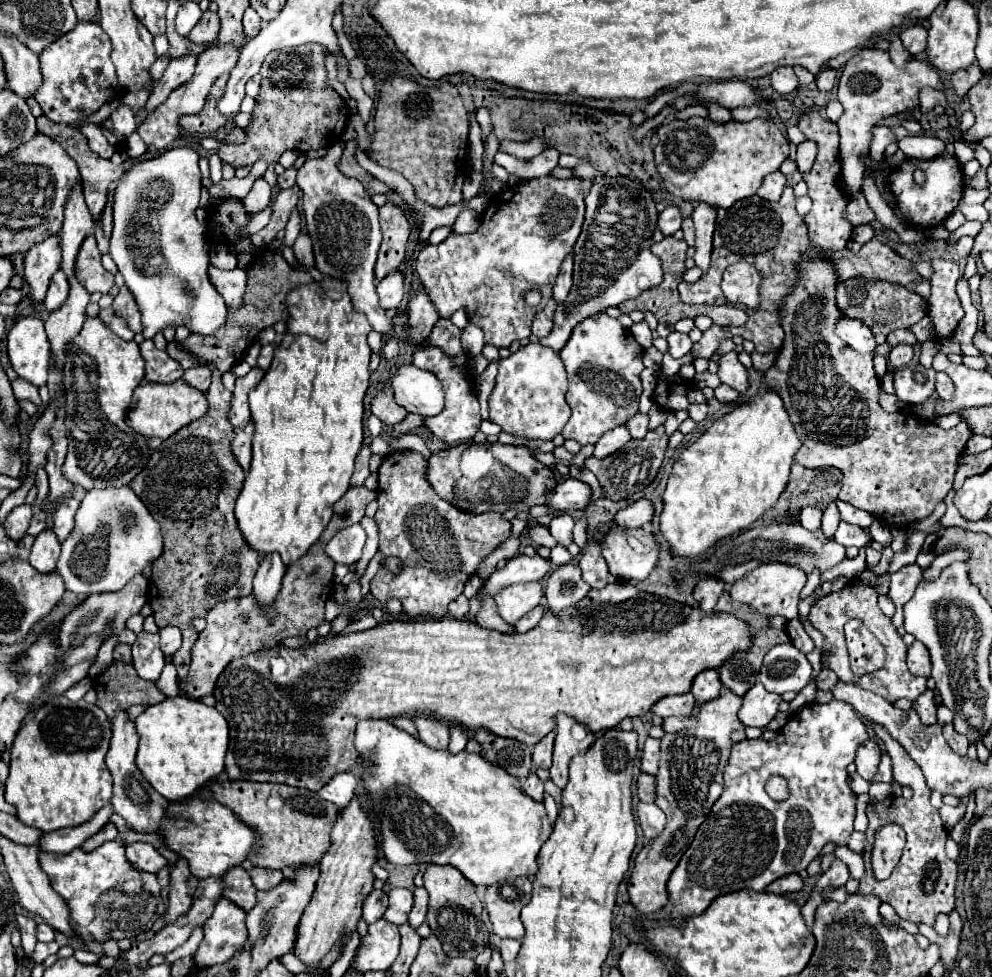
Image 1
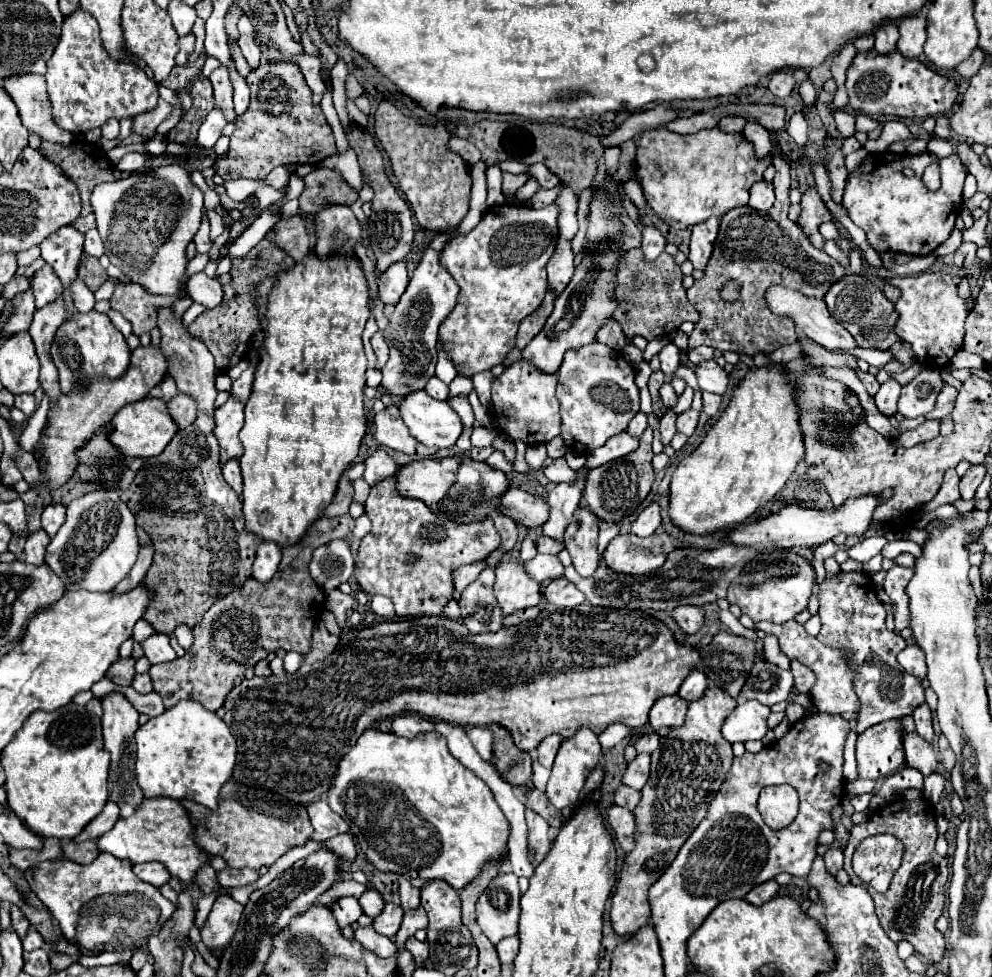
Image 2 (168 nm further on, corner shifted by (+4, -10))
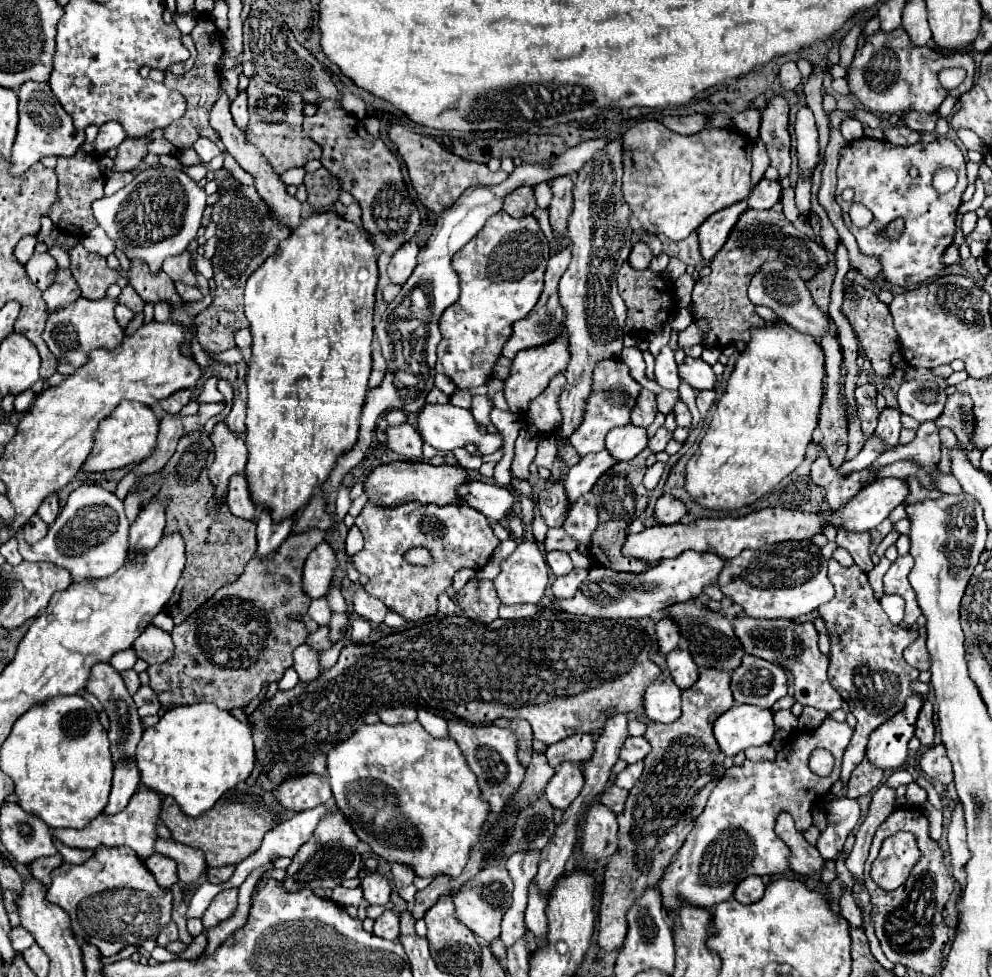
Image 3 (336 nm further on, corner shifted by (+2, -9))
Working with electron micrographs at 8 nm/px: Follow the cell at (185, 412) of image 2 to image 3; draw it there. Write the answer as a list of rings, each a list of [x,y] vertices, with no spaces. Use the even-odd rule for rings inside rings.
[[[167,412],[161,420],[157,450],[153,452],[153,458],[147,458],[145,462],[141,462],[141,466],[137,466],[137,470],[135,470],[137,480],[141,480],[141,476],[145,476],[145,474],[153,474],[157,470],[161,470],[161,466],[165,466],[165,462],[173,456],[181,436],[183,436],[183,416]]]

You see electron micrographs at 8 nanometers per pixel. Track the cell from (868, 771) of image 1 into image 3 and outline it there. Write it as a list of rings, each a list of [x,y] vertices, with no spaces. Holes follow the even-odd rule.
[[[913,696],[905,702],[905,710],[901,710],[901,714],[895,714],[893,718],[889,718],[889,722],[885,722],[885,726],[879,726],[877,730],[873,730],[869,744],[867,744],[867,760],[881,768],[881,770],[897,770],[905,764],[907,760],[907,742],[915,732],[915,720],[919,714],[919,708],[923,704],[921,696]]]

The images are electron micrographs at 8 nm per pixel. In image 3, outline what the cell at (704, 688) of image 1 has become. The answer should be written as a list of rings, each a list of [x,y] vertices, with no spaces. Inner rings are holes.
[[[675,648],[673,652],[667,654],[667,670],[673,678],[673,682],[681,688],[687,690],[699,680],[699,668],[693,662],[691,654],[687,650]]]

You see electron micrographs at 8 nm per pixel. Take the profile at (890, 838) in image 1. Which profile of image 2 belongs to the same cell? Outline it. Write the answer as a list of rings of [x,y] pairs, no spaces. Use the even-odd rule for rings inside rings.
[[[893,835],[865,839],[853,855],[855,873],[875,891],[885,893],[903,859],[903,843]]]

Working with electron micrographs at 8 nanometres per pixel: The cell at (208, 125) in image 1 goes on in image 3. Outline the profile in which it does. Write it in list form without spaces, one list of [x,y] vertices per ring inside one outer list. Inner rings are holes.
[[[199,16],[197,18],[197,26],[193,28],[191,32],[191,38],[195,42],[195,48],[197,48],[197,58],[195,58],[195,66],[177,76],[177,74],[171,74],[171,72],[165,72],[165,80],[163,84],[171,90],[177,90],[185,96],[187,100],[187,110],[185,114],[173,122],[171,126],[167,126],[163,132],[165,132],[165,138],[175,144],[177,148],[189,148],[193,146],[193,142],[201,136],[207,136],[211,140],[217,140],[219,134],[209,126],[209,110],[213,106],[213,100],[217,98],[217,86],[219,86],[219,70],[217,70],[217,62],[223,54],[223,34],[217,30],[217,26],[213,24],[213,20],[203,20],[205,16]]]

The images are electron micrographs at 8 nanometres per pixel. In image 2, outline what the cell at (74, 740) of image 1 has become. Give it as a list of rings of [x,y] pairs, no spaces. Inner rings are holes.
[[[69,703],[53,713],[35,711],[1,751],[1,765],[7,775],[9,807],[41,837],[95,841],[111,831],[119,819],[117,803],[113,799],[107,801],[109,753],[103,747],[101,719],[89,713],[87,707]]]

